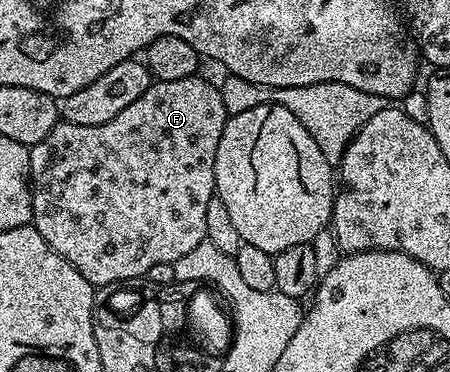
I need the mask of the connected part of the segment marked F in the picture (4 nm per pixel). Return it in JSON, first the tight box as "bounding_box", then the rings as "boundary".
{"bounding_box":[30,74,229,286],"boundary":[[[196,74],[189,78],[177,78],[176,80],[155,80],[137,98],[137,102],[129,102],[117,118],[109,118],[109,122],[101,122],[101,126],[77,126],[60,122],[41,138],[41,142],[30,145],[31,150],[31,201],[33,202],[33,214],[31,219],[33,227],[49,242],[61,258],[65,258],[78,272],[85,277],[92,286],[104,284],[117,284],[120,280],[139,280],[146,277],[153,266],[173,264],[181,254],[189,254],[201,241],[207,238],[205,230],[205,210],[209,210],[209,202],[215,196],[215,159],[217,158],[217,146],[221,142],[221,134],[225,130],[229,119],[225,110],[225,102],[221,102],[221,94],[218,87],[207,80],[202,80],[202,75]]]}

